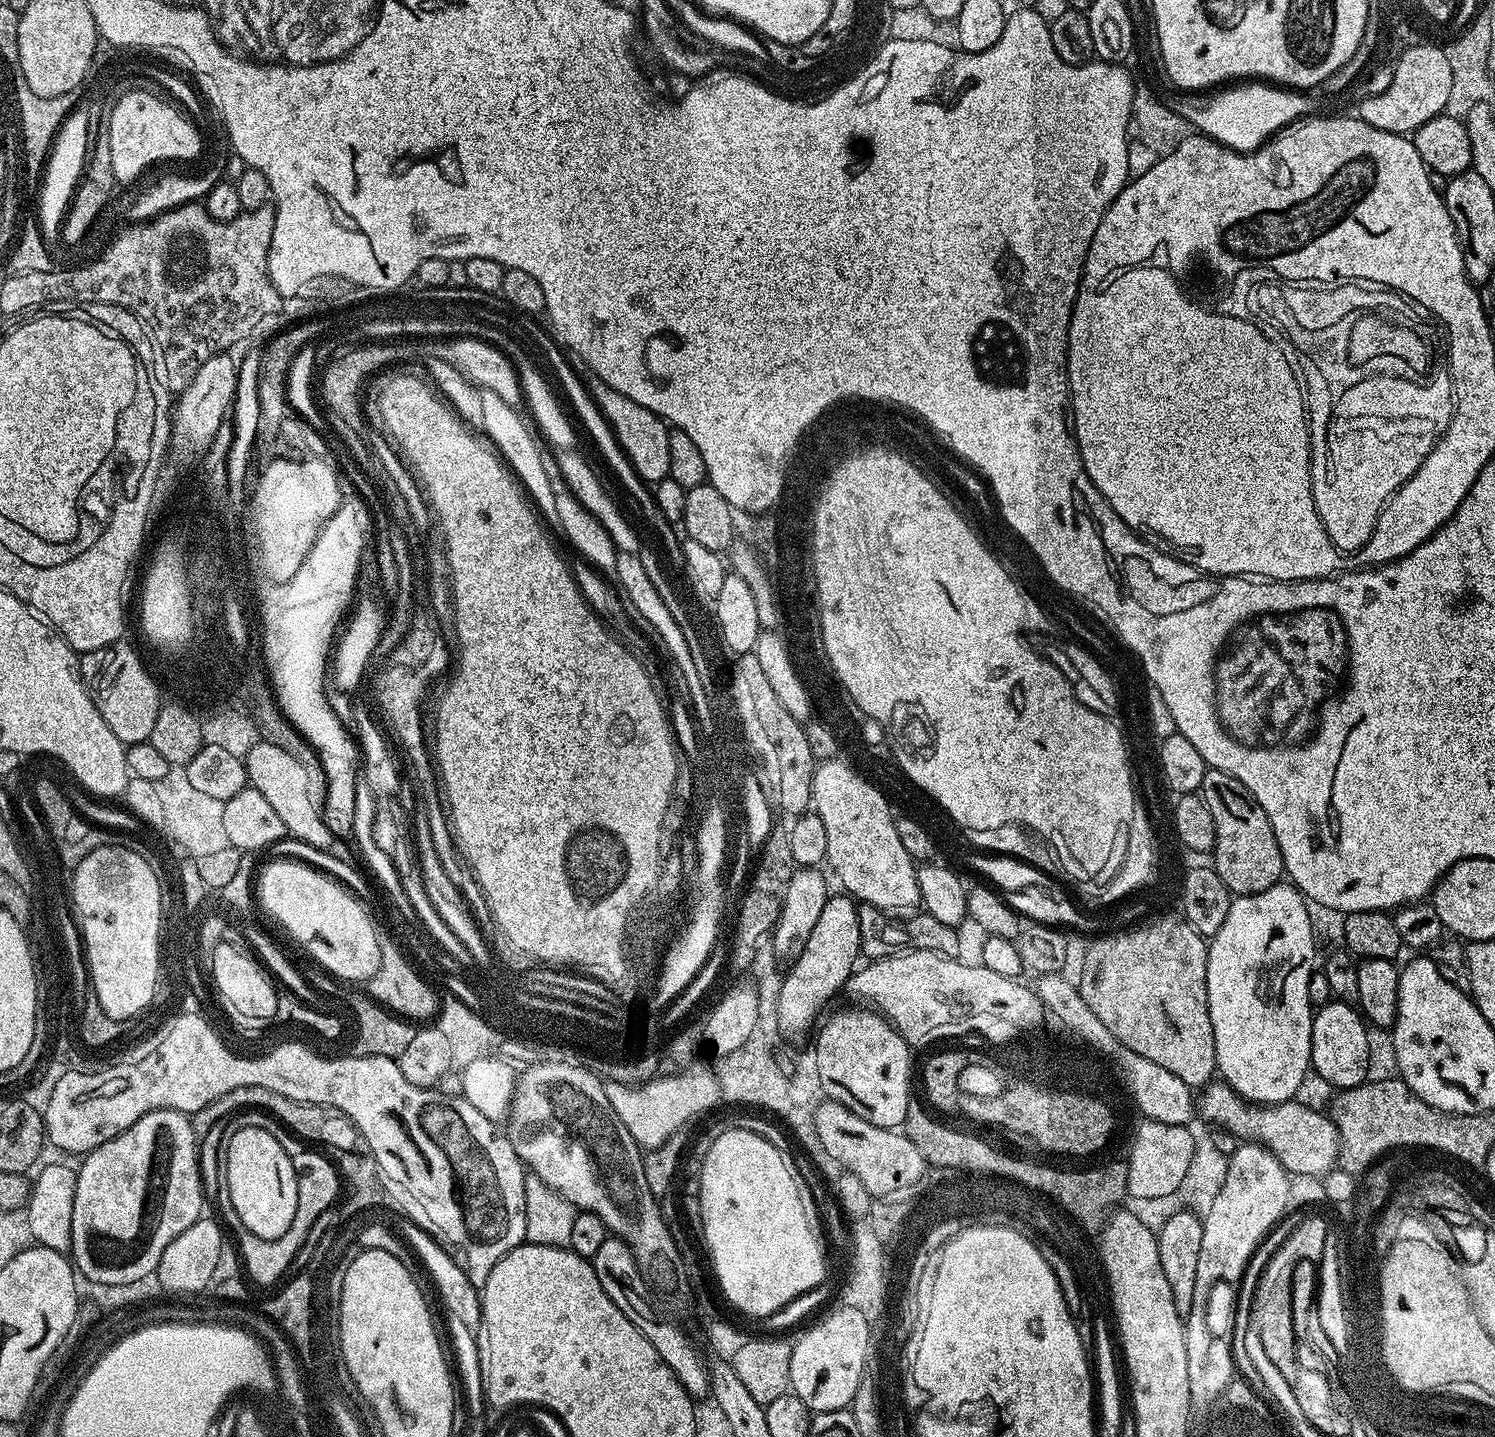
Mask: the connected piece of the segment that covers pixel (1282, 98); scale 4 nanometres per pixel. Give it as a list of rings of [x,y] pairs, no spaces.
[[[1240,82],[1220,91],[1224,90],[1209,104],[1200,104],[1197,108],[1191,108],[1188,104],[1179,105],[1178,111],[1187,116],[1197,133],[1209,136],[1211,140],[1225,144],[1236,152],[1256,151],[1261,144],[1313,111],[1312,100],[1308,97],[1311,95],[1284,86],[1273,86],[1268,82]]]

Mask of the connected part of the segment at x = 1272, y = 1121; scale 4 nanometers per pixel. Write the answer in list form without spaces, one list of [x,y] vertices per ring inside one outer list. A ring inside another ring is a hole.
[[[1213,1082],[1199,1093],[1198,1116],[1205,1125],[1230,1131],[1241,1141],[1261,1144],[1276,1155],[1293,1177],[1312,1175],[1323,1178],[1337,1167],[1340,1135],[1331,1115],[1324,1113],[1323,1116],[1310,1105],[1298,1101],[1293,1098],[1281,1104],[1251,1104],[1228,1084]]]

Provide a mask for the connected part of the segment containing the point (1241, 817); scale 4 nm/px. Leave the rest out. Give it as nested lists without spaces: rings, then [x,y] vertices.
[[[1209,768],[1202,778],[1199,795],[1206,802],[1214,820],[1216,844],[1210,853],[1211,867],[1233,897],[1258,894],[1270,890],[1270,886],[1281,883],[1285,875],[1282,850],[1278,850],[1278,838],[1274,838],[1274,826],[1266,818],[1266,810],[1258,806],[1254,794],[1234,778],[1217,768]]]

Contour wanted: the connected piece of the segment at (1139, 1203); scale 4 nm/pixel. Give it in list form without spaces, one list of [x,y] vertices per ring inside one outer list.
[[[1194,1124],[1189,1127],[1192,1134],[1193,1142],[1195,1142],[1195,1150],[1186,1170],[1186,1174],[1182,1179],[1180,1186],[1165,1196],[1159,1198],[1132,1197],[1125,1199],[1124,1209],[1139,1219],[1148,1230],[1159,1234],[1166,1222],[1174,1216],[1184,1211],[1195,1212],[1199,1216],[1203,1216],[1210,1210],[1210,1206],[1214,1204],[1219,1190],[1225,1182],[1225,1172],[1228,1169],[1227,1157],[1223,1156],[1212,1146],[1211,1129],[1202,1124]]]

